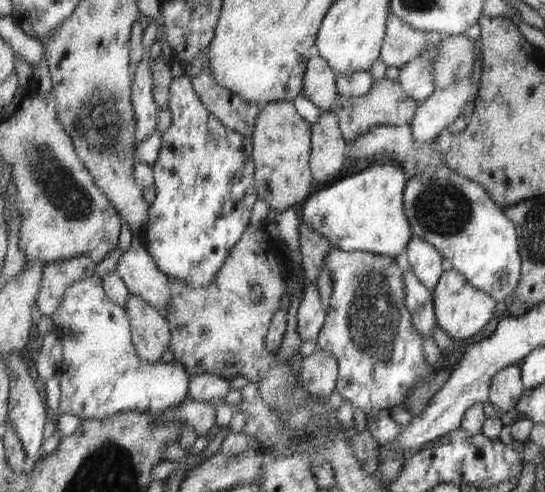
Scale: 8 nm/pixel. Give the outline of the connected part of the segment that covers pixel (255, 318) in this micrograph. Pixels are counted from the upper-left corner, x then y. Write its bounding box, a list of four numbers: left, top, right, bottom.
[166,225,299,409]

